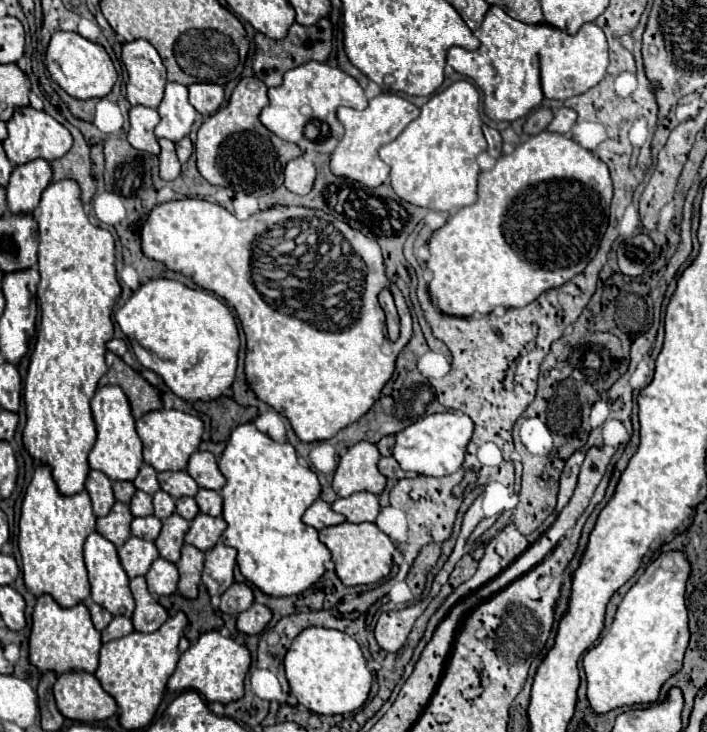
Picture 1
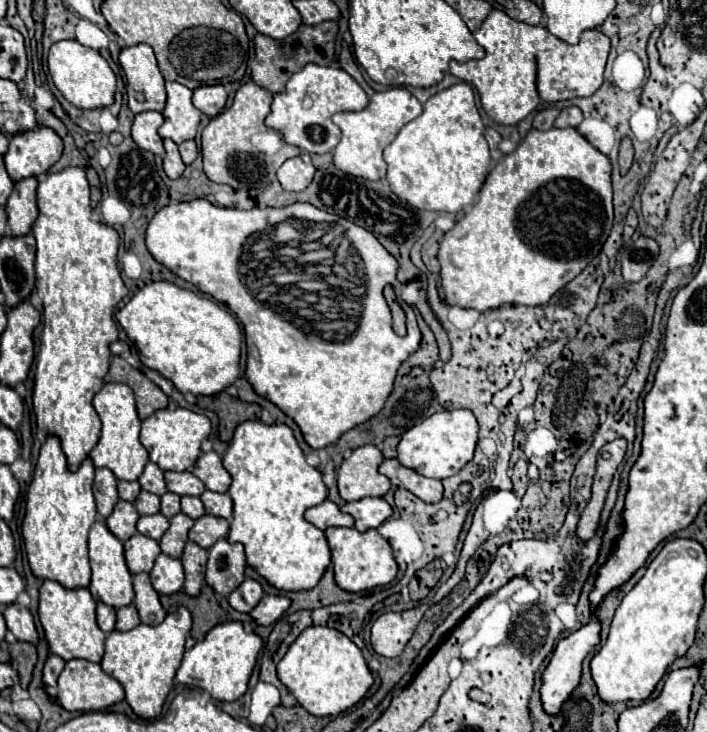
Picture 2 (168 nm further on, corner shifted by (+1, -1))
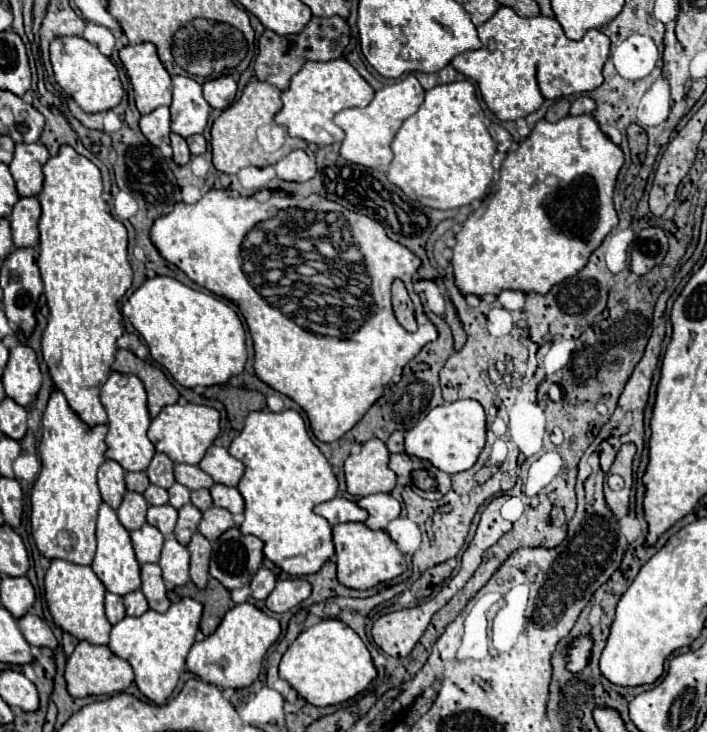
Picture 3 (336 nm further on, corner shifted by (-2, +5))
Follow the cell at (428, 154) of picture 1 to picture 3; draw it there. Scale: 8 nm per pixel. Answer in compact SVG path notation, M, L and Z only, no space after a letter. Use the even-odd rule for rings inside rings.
M460 80L428 90L424 104L394 136L392 152L394 160L390 162L388 180L408 198L440 210L460 208L484 198L494 176L492 158L496 144L484 124L474 84Z

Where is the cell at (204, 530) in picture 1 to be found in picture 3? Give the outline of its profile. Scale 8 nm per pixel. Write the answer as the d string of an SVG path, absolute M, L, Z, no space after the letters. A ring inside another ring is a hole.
M208 508L204 514L202 514L202 520L198 524L198 532L204 534L210 542L214 542L216 538L220 538L228 528L234 526L234 520L232 520L232 514L224 508Z

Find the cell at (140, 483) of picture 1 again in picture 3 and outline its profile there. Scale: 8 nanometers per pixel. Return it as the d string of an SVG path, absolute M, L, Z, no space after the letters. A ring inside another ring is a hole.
M156 454L152 458L146 474L148 474L152 484L156 484L160 488L170 488L176 482L174 474L172 474L172 468L174 468L174 462L166 454Z

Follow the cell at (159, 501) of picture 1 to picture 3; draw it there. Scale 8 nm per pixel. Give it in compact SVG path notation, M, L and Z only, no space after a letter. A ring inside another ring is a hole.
M182 484L170 486L168 488L168 494L170 494L170 506L174 506L176 510L190 502L190 490L186 486L182 486Z

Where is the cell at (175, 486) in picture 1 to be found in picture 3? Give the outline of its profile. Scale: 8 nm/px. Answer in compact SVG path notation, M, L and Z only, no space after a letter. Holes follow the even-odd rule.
M174 464L174 476L176 482L186 486L188 490L200 490L200 488L210 488L214 480L200 470L200 466L190 466L190 464Z

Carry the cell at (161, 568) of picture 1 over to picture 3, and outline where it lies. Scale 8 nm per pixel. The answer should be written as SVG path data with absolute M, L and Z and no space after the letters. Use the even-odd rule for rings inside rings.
M168 538L164 542L162 556L160 556L158 564L162 568L162 578L166 584L182 586L190 580L190 576L188 576L188 566L190 566L188 548L178 544L174 538Z

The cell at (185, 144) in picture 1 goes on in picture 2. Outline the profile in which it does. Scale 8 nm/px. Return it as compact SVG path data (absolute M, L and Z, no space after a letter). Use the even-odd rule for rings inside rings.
M187 140L187 142L183 142L181 146L179 146L179 152L181 152L181 158L183 158L183 162L185 164L191 164L195 158L197 158L197 144L191 140Z

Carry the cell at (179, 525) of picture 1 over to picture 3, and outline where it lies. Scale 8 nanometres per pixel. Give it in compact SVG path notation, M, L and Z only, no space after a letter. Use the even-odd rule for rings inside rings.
M186 504L178 510L178 522L174 528L174 538L186 546L190 542L190 536L196 532L196 526L200 522L200 510L196 510L192 504Z

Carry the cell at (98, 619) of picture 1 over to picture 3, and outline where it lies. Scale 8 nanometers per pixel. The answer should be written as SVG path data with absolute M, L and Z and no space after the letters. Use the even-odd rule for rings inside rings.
M106 592L106 616L108 616L110 624L116 624L126 616L124 614L124 604L122 604L122 596Z

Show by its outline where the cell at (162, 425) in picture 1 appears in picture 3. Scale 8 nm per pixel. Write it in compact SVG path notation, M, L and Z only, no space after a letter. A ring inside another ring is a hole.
M176 402L170 406L164 406L160 414L152 420L148 428L148 438L156 446L156 452L166 454L172 462L184 462L184 464L198 464L208 446L216 440L220 432L220 414L218 410L210 406L190 404L190 402Z

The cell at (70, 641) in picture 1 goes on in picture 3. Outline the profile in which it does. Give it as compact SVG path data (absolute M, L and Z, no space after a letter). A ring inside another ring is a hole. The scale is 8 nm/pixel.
M52 560L50 568L46 570L44 590L46 590L48 610L50 610L56 626L60 626L64 632L72 634L74 638L86 640L94 646L108 644L112 626L104 614L106 588L98 580L98 576L92 572L90 566L76 566L66 560Z

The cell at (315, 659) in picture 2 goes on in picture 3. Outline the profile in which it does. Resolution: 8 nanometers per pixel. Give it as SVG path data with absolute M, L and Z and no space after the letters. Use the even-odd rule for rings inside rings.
M324 618L314 626L306 628L284 652L280 660L280 678L314 706L340 704L362 692L374 678L376 668L368 648L360 636L344 622Z

